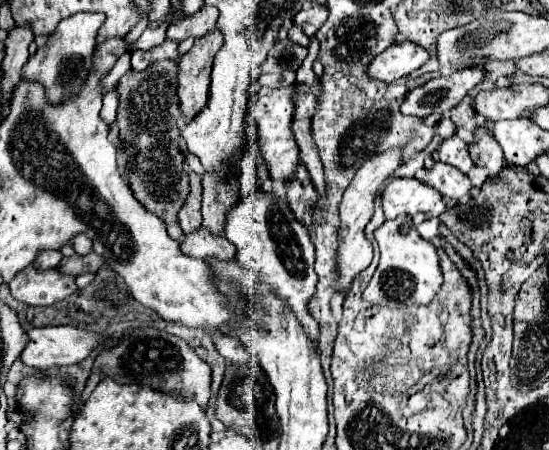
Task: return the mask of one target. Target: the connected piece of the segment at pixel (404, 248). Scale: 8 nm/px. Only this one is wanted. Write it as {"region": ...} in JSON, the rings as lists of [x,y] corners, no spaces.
{"region":[[[398,216],[396,220],[386,220],[376,232],[374,238],[380,246],[380,264],[366,286],[362,298],[376,306],[390,308],[410,308],[430,304],[432,298],[442,288],[442,268],[434,244],[424,240],[408,216]]]}

